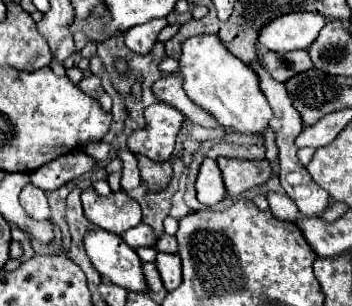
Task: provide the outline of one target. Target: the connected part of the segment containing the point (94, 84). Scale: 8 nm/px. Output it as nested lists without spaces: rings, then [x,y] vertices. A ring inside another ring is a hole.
[[[96,75],[84,77],[84,79],[78,83],[78,87],[80,87],[86,95],[90,95],[92,99],[96,99],[104,111],[110,111],[110,97],[108,97],[108,93],[102,89],[100,79],[98,79]]]

